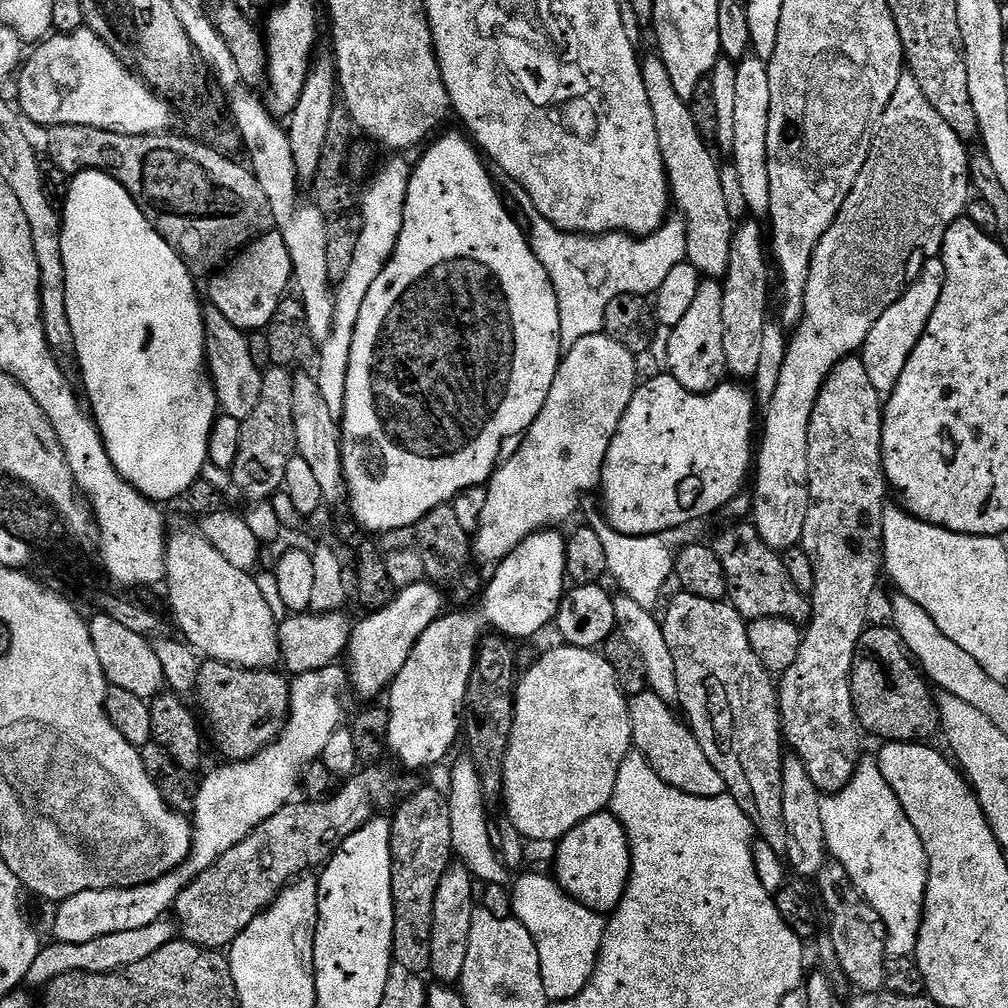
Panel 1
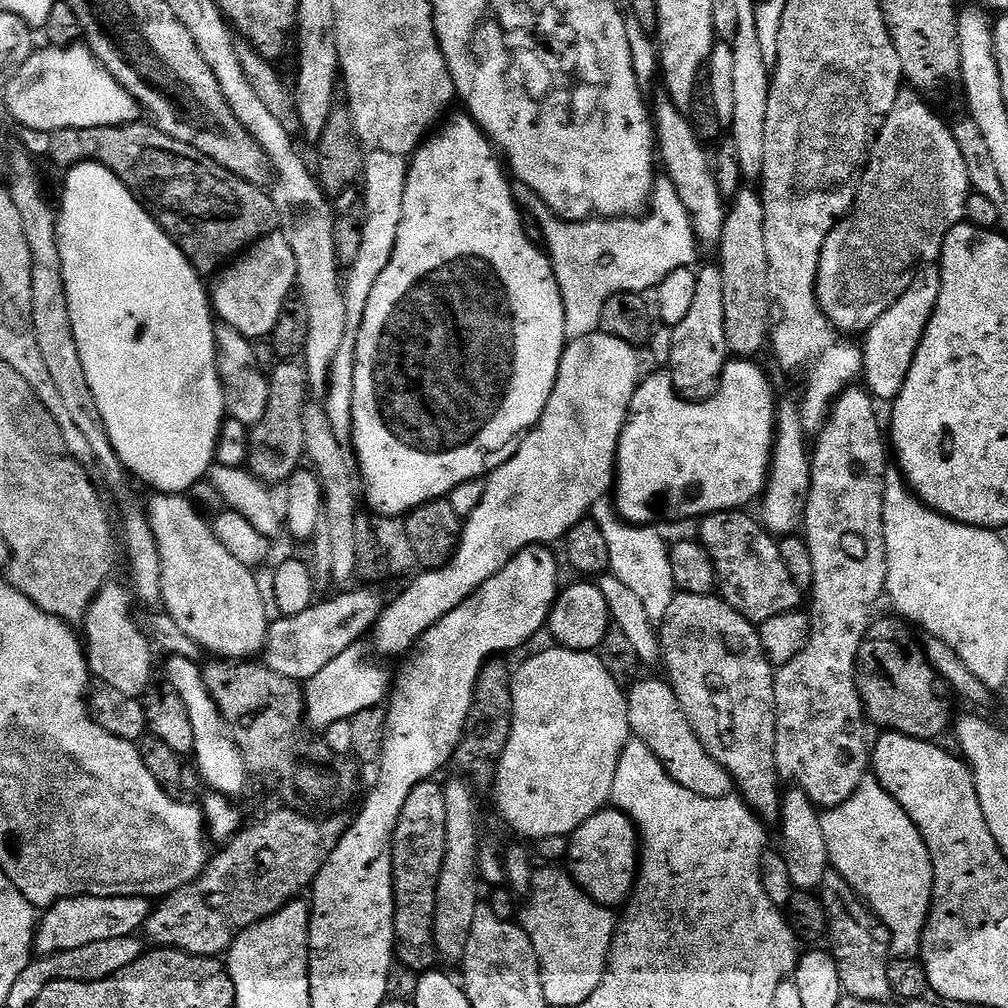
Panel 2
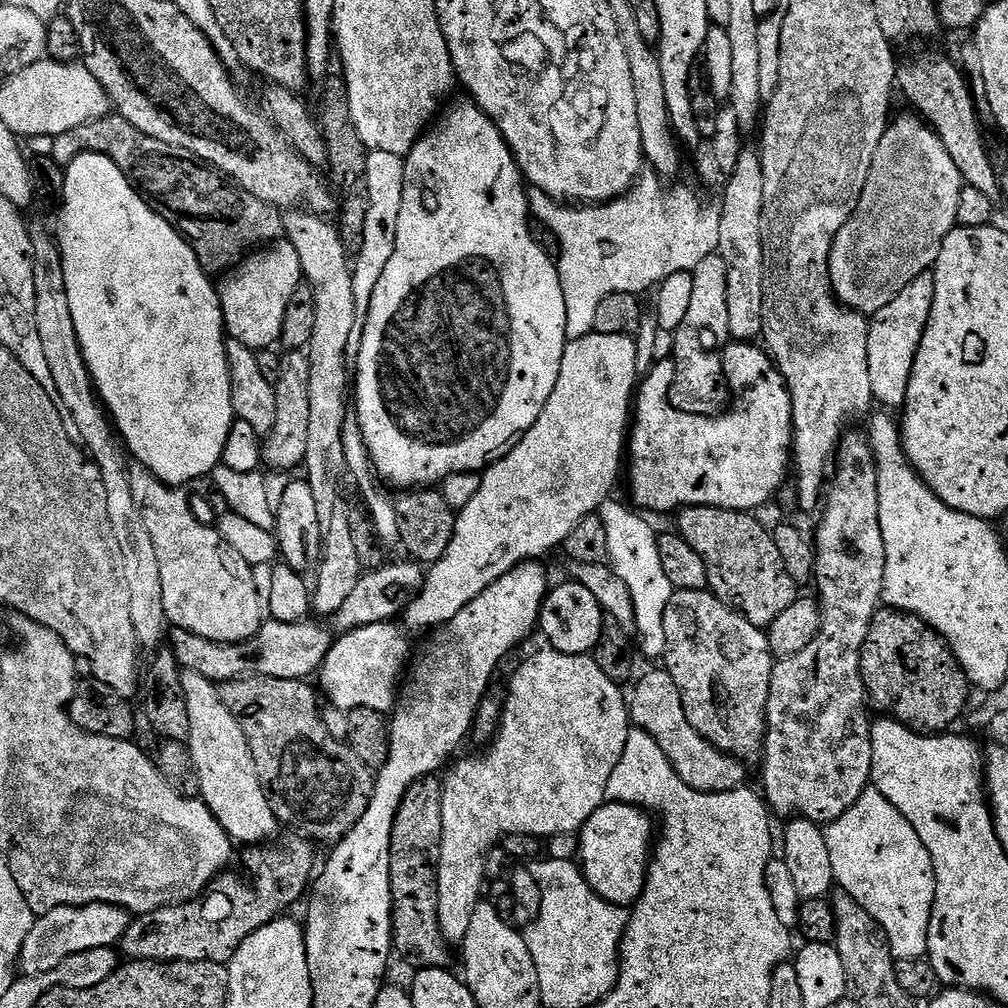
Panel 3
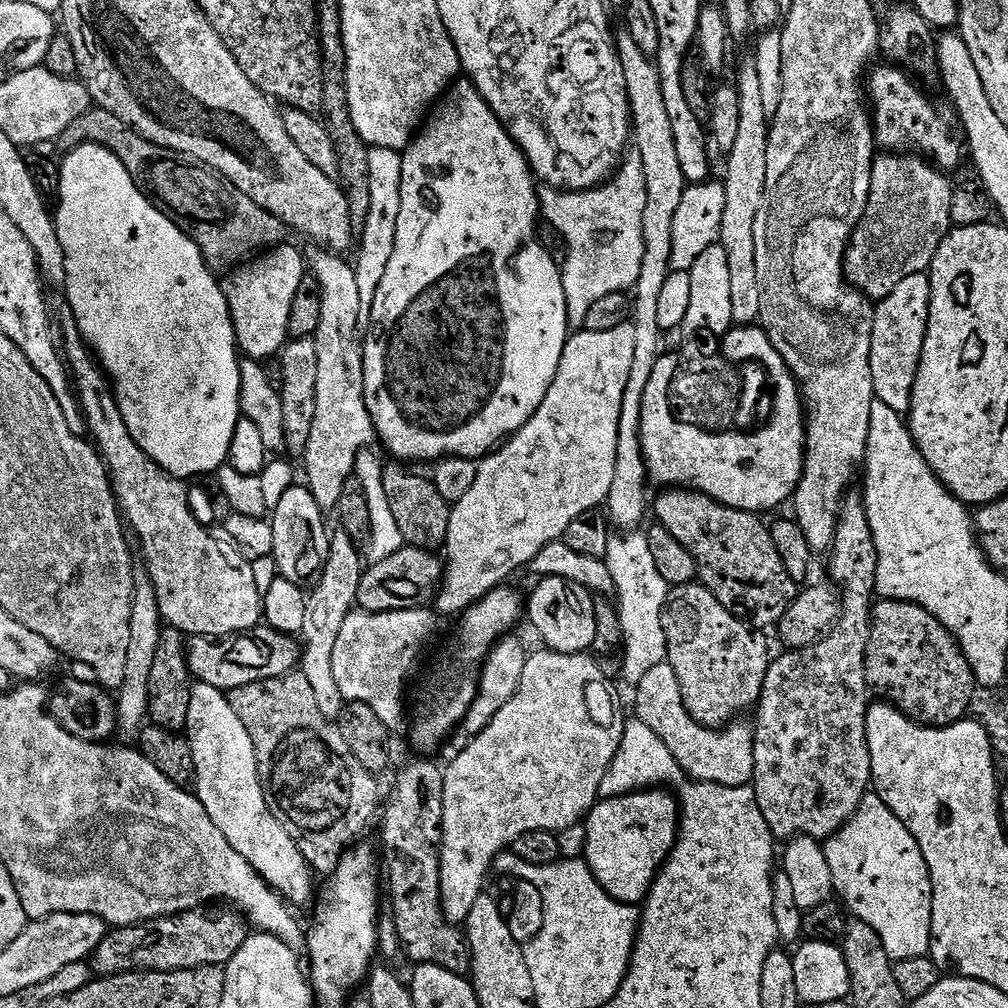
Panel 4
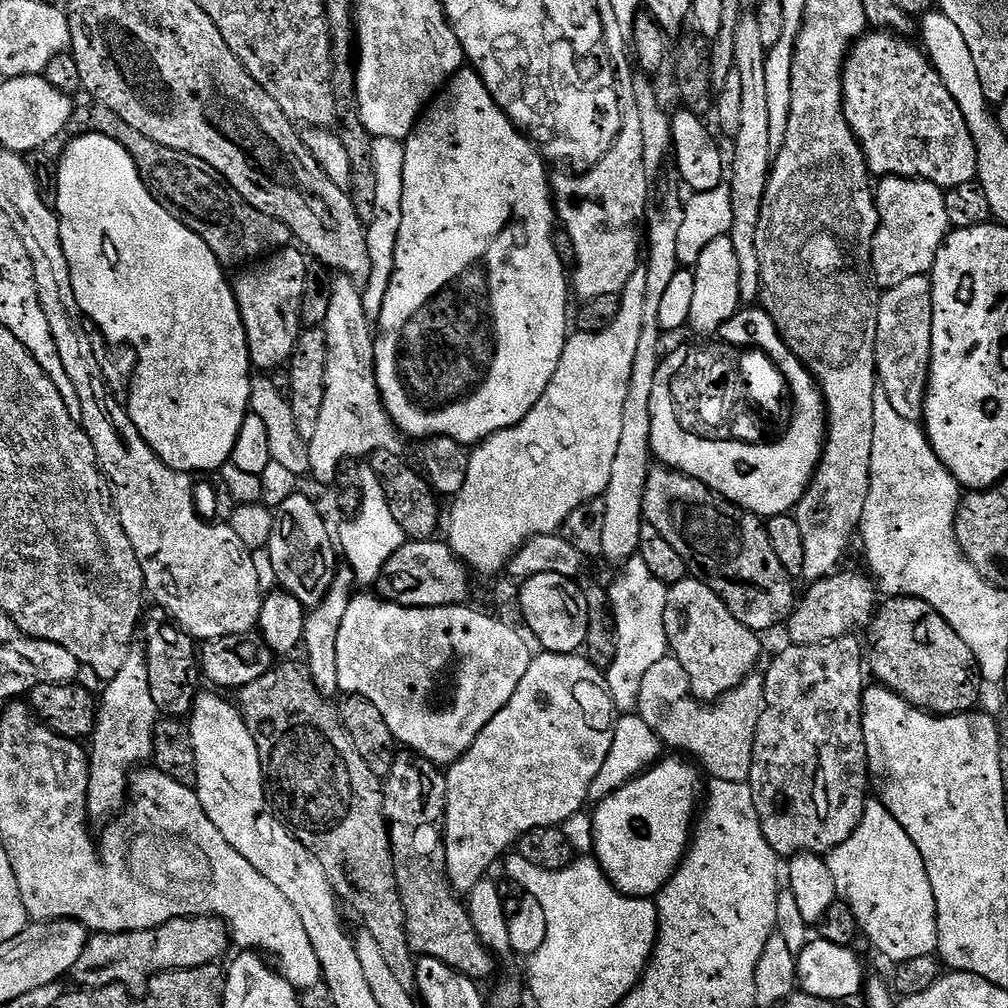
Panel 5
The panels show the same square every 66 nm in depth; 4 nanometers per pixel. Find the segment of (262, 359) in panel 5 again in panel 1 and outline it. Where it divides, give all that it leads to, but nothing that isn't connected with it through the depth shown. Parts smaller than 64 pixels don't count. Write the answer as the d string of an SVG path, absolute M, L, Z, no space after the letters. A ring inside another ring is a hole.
M278 230L264 232L251 244L240 249L227 267L217 271L207 281L208 296L212 299L209 301L211 307L222 310L222 314L226 314L226 318L230 318L234 326L238 326L246 334L253 334L259 328L260 331L267 329L281 300L285 299L287 292L284 291L290 288L293 280L290 250L286 250L282 234Z

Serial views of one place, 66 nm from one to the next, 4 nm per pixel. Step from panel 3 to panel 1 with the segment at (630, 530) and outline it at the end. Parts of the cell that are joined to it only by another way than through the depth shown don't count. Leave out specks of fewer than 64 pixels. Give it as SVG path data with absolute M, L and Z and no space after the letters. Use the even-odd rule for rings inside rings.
M597 514L590 520L590 526L602 538L602 547L606 550L608 563L608 576L616 579L619 591L625 596L634 598L641 606L650 609L657 607L664 587L674 576L674 552L668 549L668 544L663 535L658 536L631 536L614 530L603 515Z

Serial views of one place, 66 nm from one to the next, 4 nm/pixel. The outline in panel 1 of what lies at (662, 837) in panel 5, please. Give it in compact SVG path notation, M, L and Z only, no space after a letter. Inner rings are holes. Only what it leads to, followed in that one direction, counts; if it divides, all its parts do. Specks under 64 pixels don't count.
M611 811L586 818L558 841L554 879L567 896L582 902L584 908L601 914L615 912L631 873L632 845L622 822Z

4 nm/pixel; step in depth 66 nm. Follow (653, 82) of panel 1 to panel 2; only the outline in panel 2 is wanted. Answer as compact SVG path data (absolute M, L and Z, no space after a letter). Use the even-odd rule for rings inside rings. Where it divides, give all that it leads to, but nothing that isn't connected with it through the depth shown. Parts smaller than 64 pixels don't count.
M667 94L660 97L651 105L650 115L656 130L658 145L658 160L666 171L666 178L678 190L678 198L682 198L682 206L696 235L696 244L715 249L722 238L724 223L728 217L726 200L719 192L719 184L707 156L705 145L700 141L692 129L692 121Z

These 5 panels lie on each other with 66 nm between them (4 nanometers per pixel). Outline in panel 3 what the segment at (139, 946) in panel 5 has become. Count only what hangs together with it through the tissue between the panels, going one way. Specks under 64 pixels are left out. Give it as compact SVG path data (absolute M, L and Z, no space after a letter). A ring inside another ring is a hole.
M292 834L289 840L279 840L252 846L245 851L248 853L244 856L244 868L252 879L252 888L232 870L225 871L209 884L203 896L187 900L185 904L139 913L120 939L119 951L123 955L125 952L129 961L156 960L165 964L181 960L226 966L250 934L283 917L291 904L300 899L301 903L313 883L318 868L313 841L299 834Z

